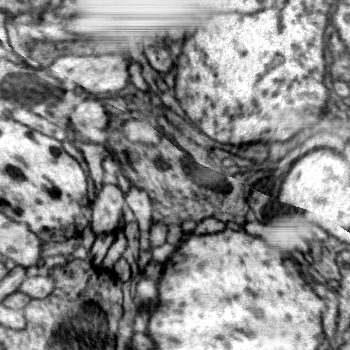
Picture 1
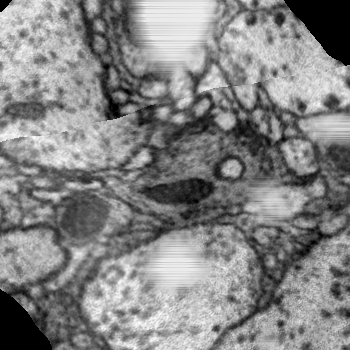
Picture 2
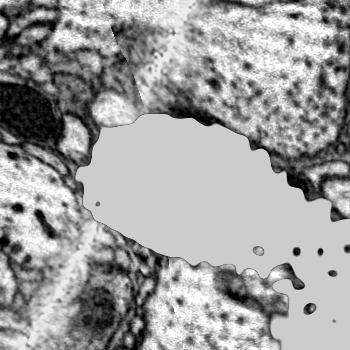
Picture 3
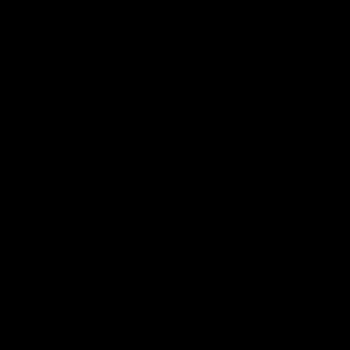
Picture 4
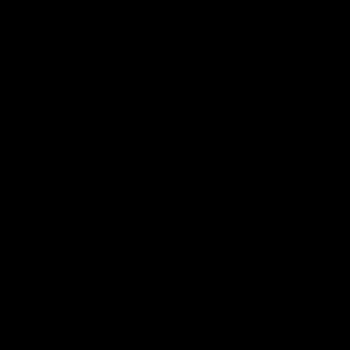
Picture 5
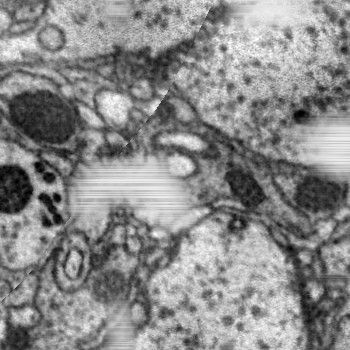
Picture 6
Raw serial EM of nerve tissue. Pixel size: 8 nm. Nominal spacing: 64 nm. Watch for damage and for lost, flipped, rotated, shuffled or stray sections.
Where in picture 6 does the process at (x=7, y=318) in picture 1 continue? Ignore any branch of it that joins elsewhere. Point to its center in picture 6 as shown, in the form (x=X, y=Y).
(x=21, y=319)

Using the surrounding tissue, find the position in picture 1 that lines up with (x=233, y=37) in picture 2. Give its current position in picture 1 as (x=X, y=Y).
(x=64, y=233)

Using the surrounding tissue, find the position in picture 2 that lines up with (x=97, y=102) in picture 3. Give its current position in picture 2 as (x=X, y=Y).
(x=300, y=203)

